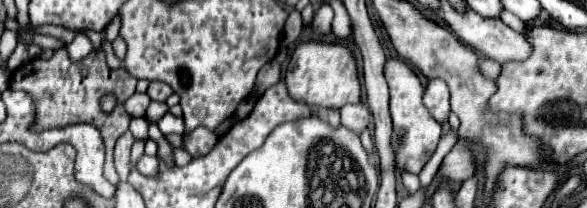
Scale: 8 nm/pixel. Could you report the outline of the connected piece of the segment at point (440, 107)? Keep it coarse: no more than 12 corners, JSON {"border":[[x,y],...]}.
{"border":[[432,79],[424,105],[438,123],[450,115],[446,83]]}

